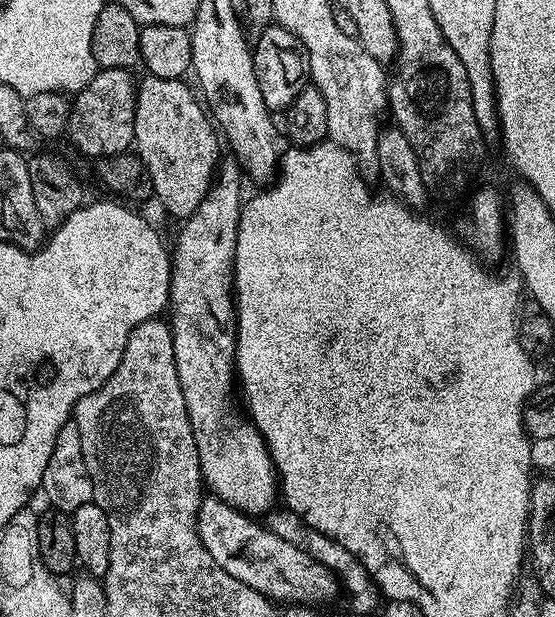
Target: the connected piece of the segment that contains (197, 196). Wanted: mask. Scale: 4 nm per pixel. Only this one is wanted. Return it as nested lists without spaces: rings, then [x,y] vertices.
[[[150,74],[144,77],[135,90],[133,151],[141,158],[145,170],[149,170],[154,199],[167,207],[169,215],[186,218],[197,210],[216,179],[221,140],[216,125],[190,83]]]

